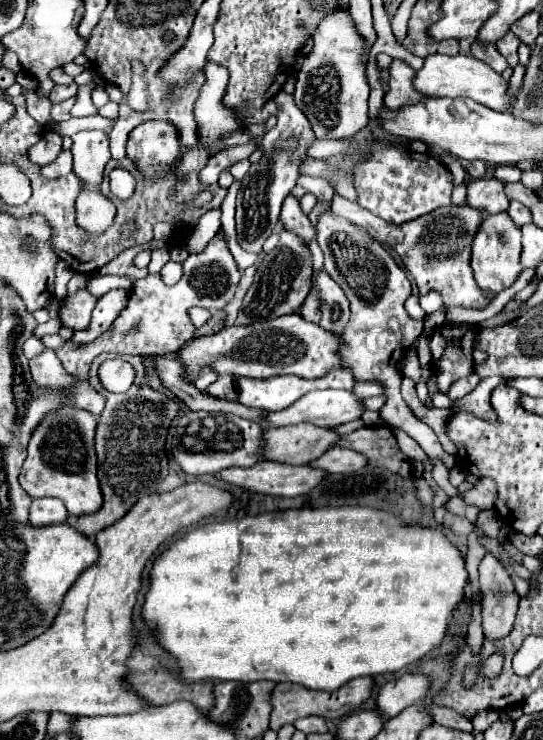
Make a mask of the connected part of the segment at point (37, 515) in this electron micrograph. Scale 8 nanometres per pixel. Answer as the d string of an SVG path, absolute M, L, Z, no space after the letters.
M58 497L34 499L30 507L30 523L36 527L44 527L50 523L64 523L66 515L68 511Z

